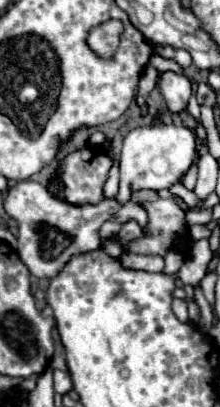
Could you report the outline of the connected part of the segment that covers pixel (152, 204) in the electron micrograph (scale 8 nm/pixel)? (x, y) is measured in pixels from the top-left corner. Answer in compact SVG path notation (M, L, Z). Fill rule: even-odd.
M135 190L131 192L131 202L147 212L147 232L129 242L129 252L165 256L171 248L177 248L185 258L189 256L187 232L175 229L175 224L185 218L185 212L179 210L177 202L159 198L155 190Z

